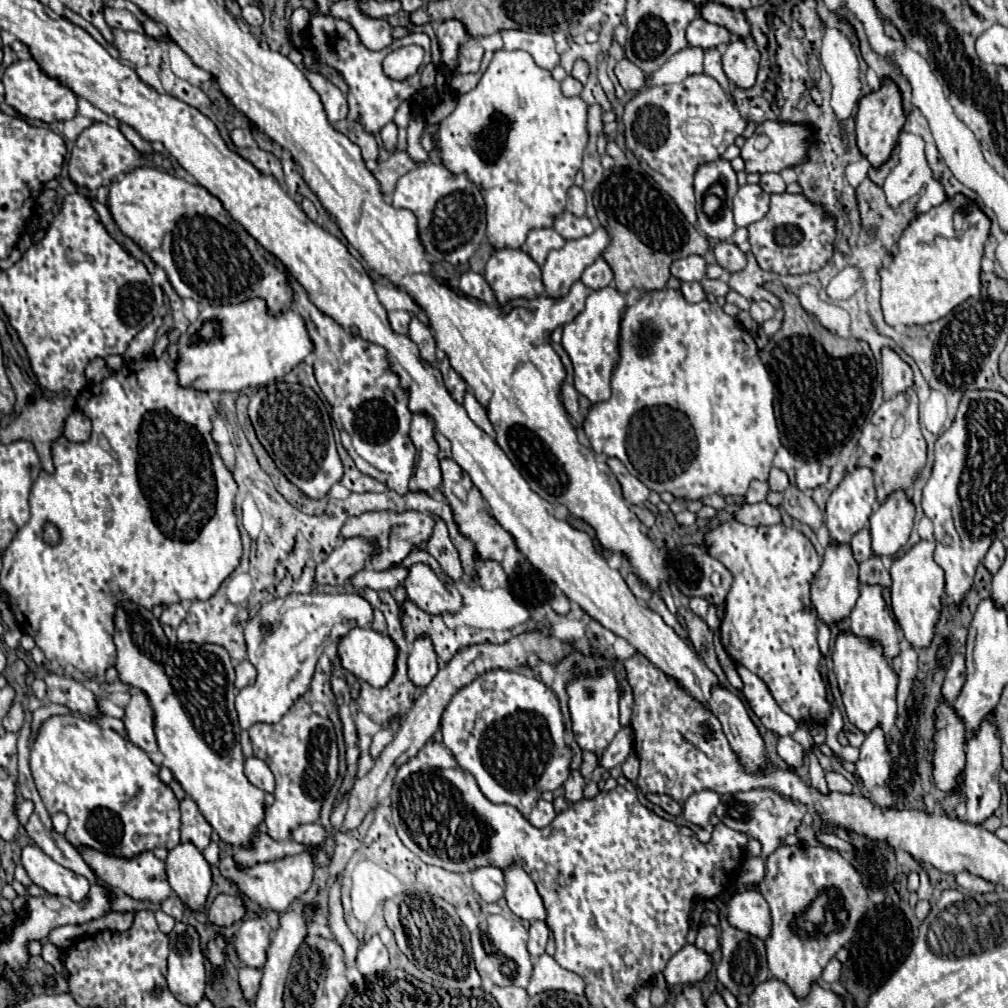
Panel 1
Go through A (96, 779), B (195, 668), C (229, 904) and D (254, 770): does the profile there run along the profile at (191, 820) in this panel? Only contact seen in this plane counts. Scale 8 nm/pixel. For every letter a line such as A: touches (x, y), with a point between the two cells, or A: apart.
A: touches (180, 821)
B: touches (201, 811)
C: apart
D: apart

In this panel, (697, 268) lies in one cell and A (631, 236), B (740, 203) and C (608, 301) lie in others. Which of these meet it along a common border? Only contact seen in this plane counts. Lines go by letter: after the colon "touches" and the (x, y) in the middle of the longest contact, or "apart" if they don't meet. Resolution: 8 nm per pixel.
A: touches (680, 258)
B: apart
C: apart

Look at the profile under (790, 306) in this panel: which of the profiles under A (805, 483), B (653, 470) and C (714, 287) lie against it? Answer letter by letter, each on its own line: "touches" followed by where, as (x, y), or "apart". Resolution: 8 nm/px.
A: touches (811, 461)
B: touches (773, 395)
C: apart

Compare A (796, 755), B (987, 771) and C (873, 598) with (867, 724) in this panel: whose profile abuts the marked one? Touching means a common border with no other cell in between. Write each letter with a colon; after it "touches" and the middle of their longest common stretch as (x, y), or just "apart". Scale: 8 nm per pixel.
A: apart
B: apart
C: touches (873, 642)

